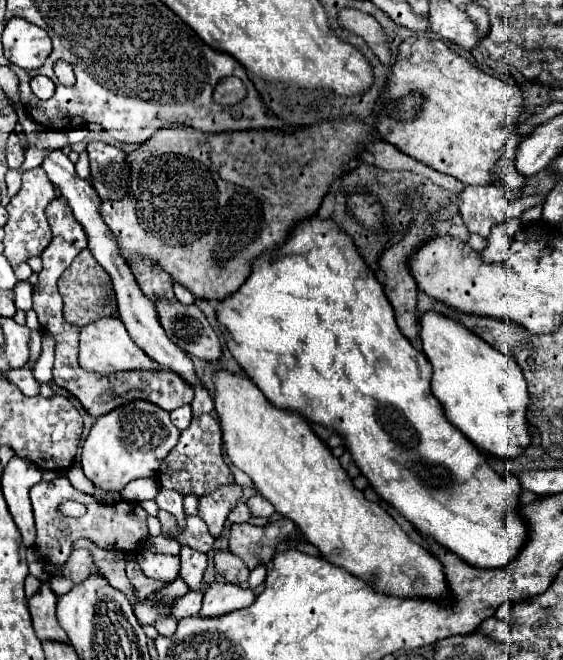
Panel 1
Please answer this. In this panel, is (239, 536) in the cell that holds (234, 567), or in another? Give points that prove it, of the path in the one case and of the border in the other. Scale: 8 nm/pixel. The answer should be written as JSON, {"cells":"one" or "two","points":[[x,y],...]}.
{"cells":"two","points":[[227,550],[232,552],[232,554],[235,554],[237,557],[240,557],[244,561],[244,564],[251,571]]}

